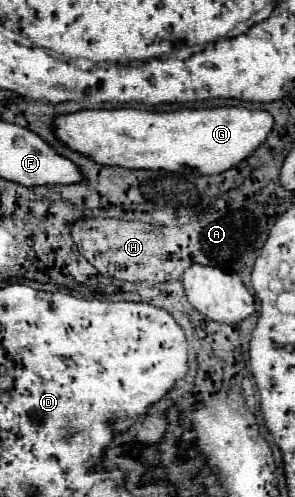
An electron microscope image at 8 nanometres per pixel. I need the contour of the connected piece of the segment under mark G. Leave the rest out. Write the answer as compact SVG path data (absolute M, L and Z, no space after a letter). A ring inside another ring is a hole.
M218 106L218 108L198 108L198 110L186 110L186 108L180 108L180 110L174 110L174 112L154 112L154 110L140 110L140 108L98 108L98 110L80 110L80 112L74 112L74 114L60 114L56 120L54 120L54 134L72 150L76 152L82 152L86 156L90 156L92 160L96 160L98 164L108 164L108 166L124 166L131 170L164 170L168 172L183 171L183 167L198 170L200 174L220 174L220 172L226 172L230 168L234 168L236 164L240 164L248 154L252 154L262 142L264 138L268 136L268 132L272 130L272 116L266 112L266 110L248 110L248 108L242 108L242 106Z

